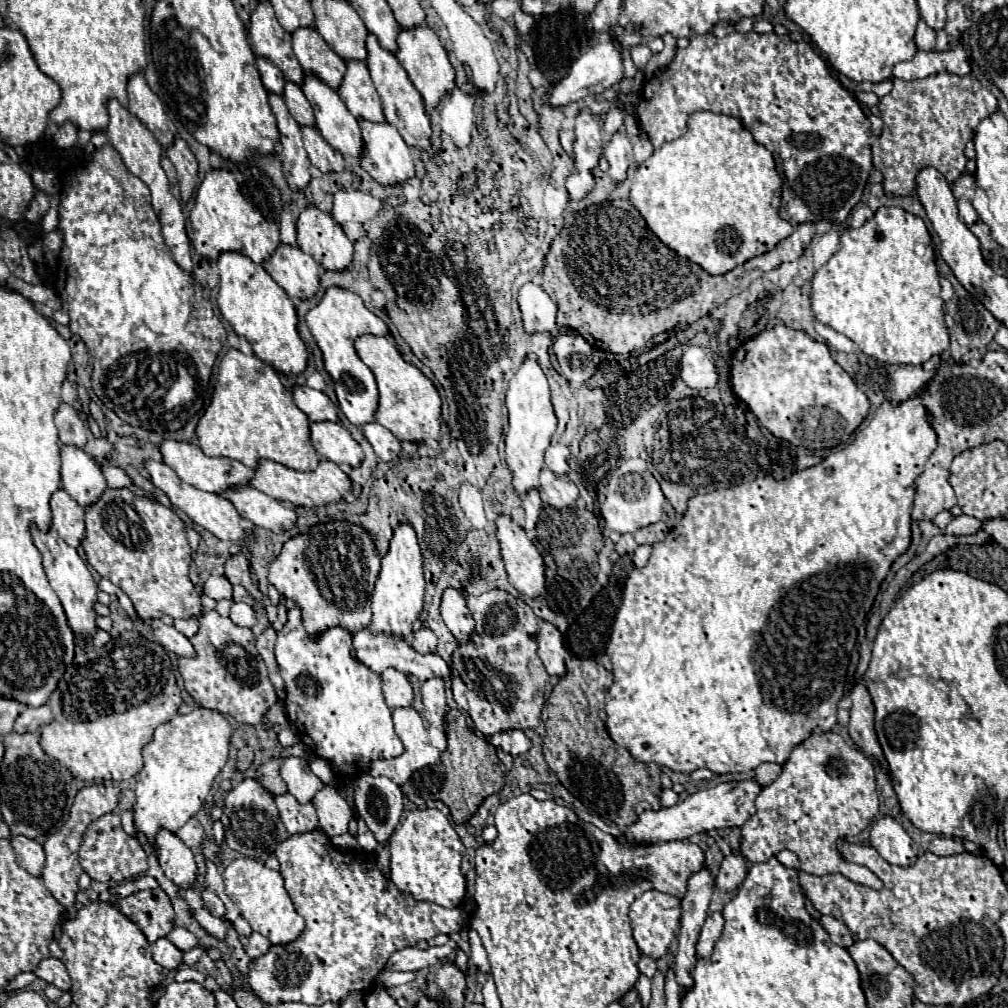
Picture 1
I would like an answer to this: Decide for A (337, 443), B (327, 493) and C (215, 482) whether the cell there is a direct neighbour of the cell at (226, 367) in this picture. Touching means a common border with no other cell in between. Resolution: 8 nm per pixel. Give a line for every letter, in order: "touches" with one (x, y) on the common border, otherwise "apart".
A: touches (311, 442)
B: touches (286, 466)
C: touches (221, 456)

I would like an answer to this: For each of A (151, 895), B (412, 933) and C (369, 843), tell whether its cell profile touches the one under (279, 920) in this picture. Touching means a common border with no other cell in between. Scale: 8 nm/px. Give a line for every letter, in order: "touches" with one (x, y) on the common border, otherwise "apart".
A: apart
B: touches (294, 910)
C: apart

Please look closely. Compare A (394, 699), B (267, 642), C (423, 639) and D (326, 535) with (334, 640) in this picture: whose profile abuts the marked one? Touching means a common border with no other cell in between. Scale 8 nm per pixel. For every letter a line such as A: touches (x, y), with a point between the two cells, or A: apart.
A: touches (383, 693)
B: touches (278, 667)
C: apart
D: touches (321, 630)

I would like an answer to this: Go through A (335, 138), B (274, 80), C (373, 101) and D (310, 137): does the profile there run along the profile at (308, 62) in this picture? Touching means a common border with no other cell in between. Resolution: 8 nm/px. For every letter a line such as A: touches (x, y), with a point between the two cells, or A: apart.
A: touches (321, 80)
B: apart
C: touches (343, 76)
D: apart

